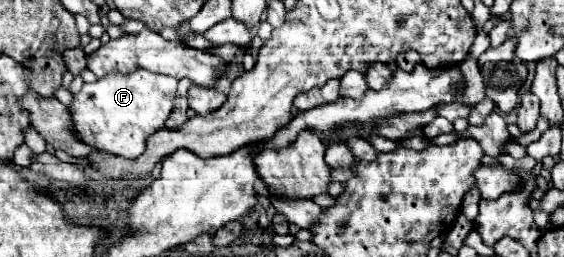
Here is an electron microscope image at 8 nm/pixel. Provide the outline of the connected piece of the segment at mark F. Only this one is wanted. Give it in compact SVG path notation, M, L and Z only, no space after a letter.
M138 69L128 75L114 73L98 79L96 83L84 83L68 105L72 117L70 131L74 131L78 141L90 147L124 159L138 159L146 149L146 139L166 123L176 97L176 85L176 79L150 73L146 69Z

